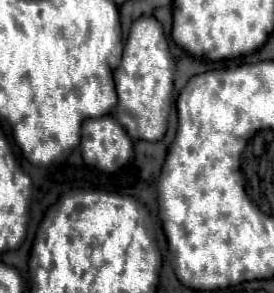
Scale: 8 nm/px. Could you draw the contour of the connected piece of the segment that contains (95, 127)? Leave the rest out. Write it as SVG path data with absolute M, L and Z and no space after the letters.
M105 115L83 123L81 155L87 165L115 173L135 157L135 151L127 131L111 115Z

